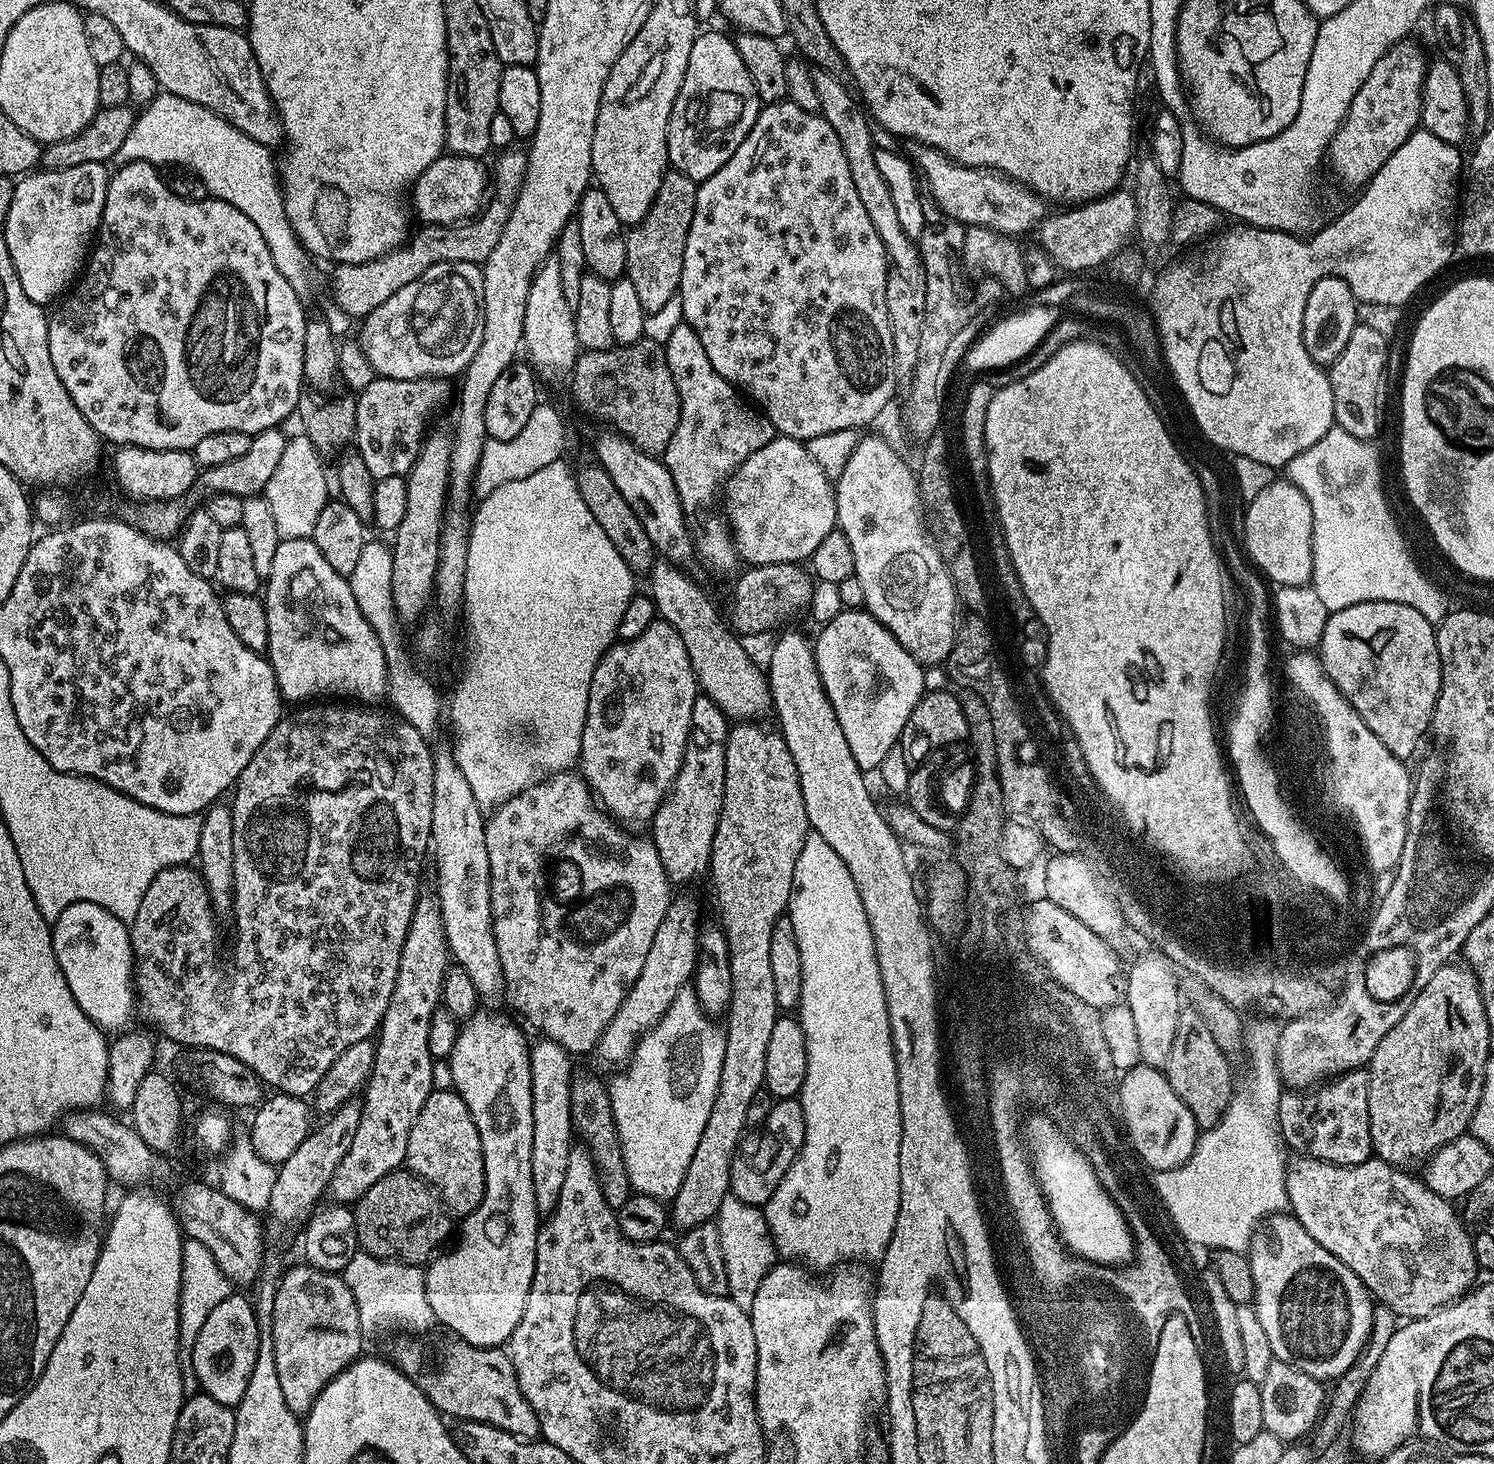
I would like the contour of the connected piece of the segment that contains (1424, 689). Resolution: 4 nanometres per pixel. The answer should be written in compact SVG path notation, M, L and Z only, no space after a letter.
M1362 602L1358 606L1346 606L1346 610L1329 615L1318 645L1318 655L1334 686L1338 686L1350 706L1358 710L1362 722L1378 734L1382 746L1400 760L1411 761L1420 744L1420 735L1429 731L1432 711L1436 709L1440 693L1440 659L1434 625L1422 618L1418 610L1398 602Z

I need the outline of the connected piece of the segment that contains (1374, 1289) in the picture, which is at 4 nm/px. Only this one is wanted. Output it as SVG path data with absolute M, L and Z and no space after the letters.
M1300 1156L1296 1158L1293 1164L1291 1161L1287 1165L1286 1171L1288 1173L1286 1178L1288 1208L1291 1215L1295 1216L1299 1224L1306 1226L1306 1234L1310 1234L1310 1238L1314 1238L1314 1242L1318 1242L1318 1246L1330 1250L1330 1254L1334 1254L1334 1258L1338 1258L1343 1264L1350 1266L1350 1270L1354 1270L1354 1274L1358 1274L1358 1278L1366 1285L1373 1297L1379 1303L1385 1304L1390 1310L1394 1310L1397 1317L1417 1320L1423 1316L1429 1316L1432 1312L1438 1311L1439 1308L1444 1308L1447 1304L1453 1304L1460 1297L1468 1295L1470 1289L1477 1283L1478 1269L1476 1267L1474 1246L1472 1245L1473 1233L1464 1229L1465 1221L1457 1209L1457 1213L1452 1209L1455 1208L1453 1201L1443 1200L1441 1196L1434 1194L1434 1190L1427 1188L1423 1179L1416 1177L1415 1180L1414 1177L1410 1176L1412 1174L1409 1171L1387 1164L1386 1161L1379 1158L1367 1160L1361 1164L1347 1165L1327 1164L1324 1160L1312 1160L1308 1156Z

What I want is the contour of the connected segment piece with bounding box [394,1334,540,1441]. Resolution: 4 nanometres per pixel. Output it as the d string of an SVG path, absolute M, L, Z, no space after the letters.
M444 1334L437 1344L419 1344L416 1340L419 1339L412 1338L409 1344L404 1344L397 1350L394 1363L418 1385L422 1394L426 1394L426 1398L437 1412L448 1418L457 1416L457 1421L460 1422L473 1420L479 1424L489 1424L498 1430L506 1430L511 1436L519 1436L522 1440L535 1441L540 1436L538 1418L518 1386L514 1366L503 1347L478 1348L451 1334Z

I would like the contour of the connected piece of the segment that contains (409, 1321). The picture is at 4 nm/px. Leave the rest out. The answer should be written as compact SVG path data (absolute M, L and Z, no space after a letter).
M357 1250L342 1275L356 1299L358 1318L364 1333L372 1334L383 1324L405 1324L412 1334L420 1334L416 1332L424 1332L434 1324L430 1302L426 1298L424 1272L417 1265L379 1260L376 1256Z

